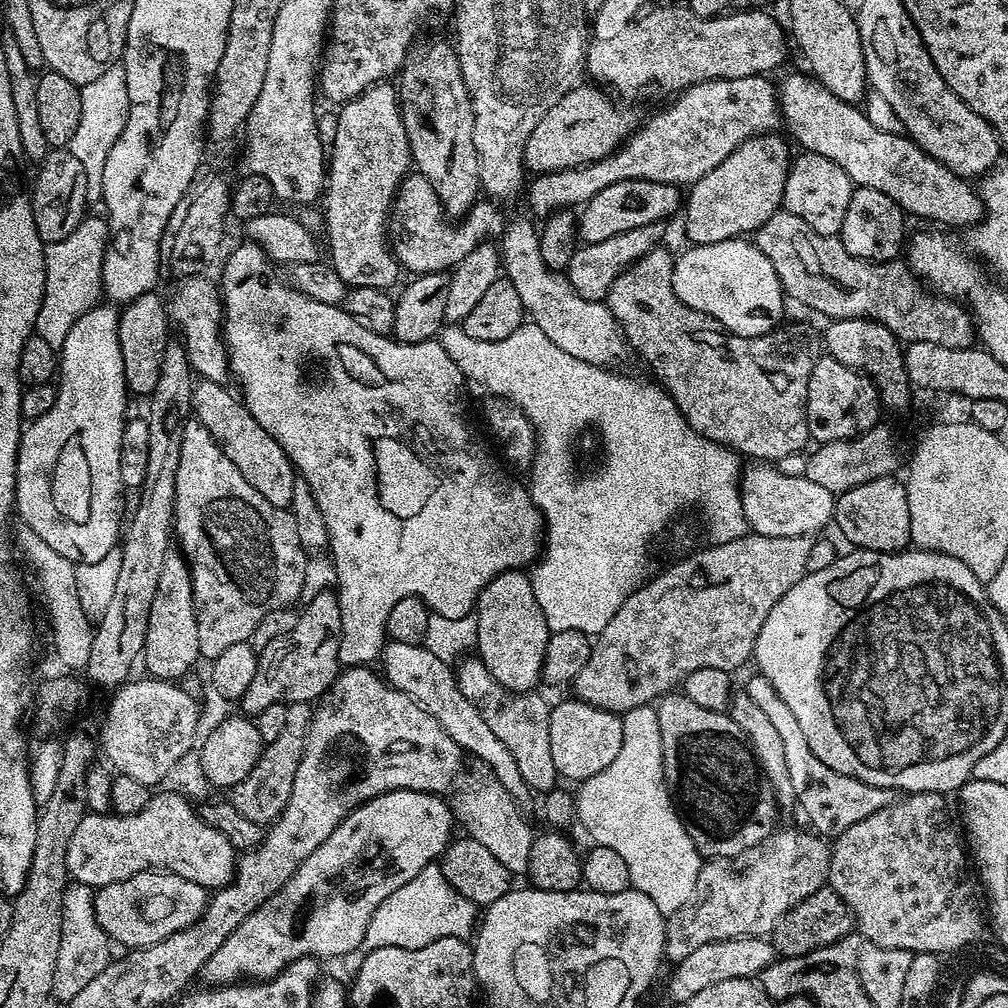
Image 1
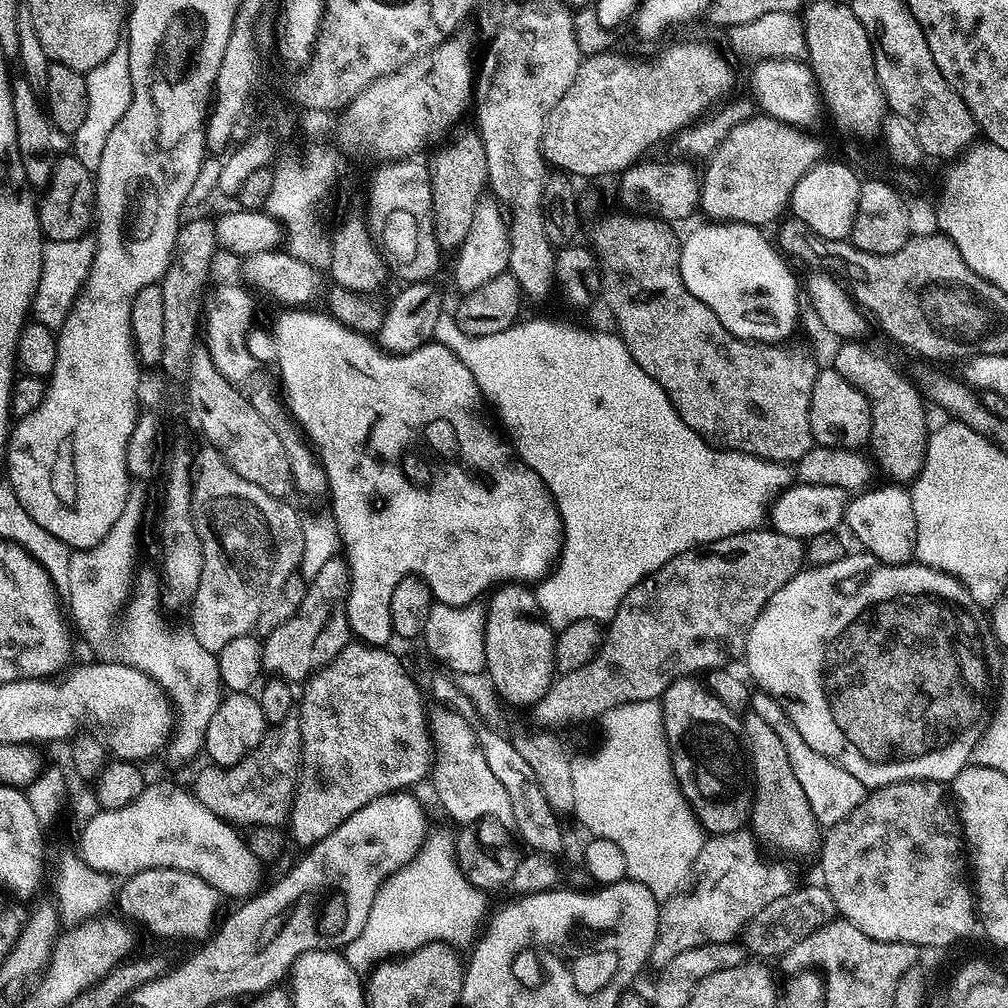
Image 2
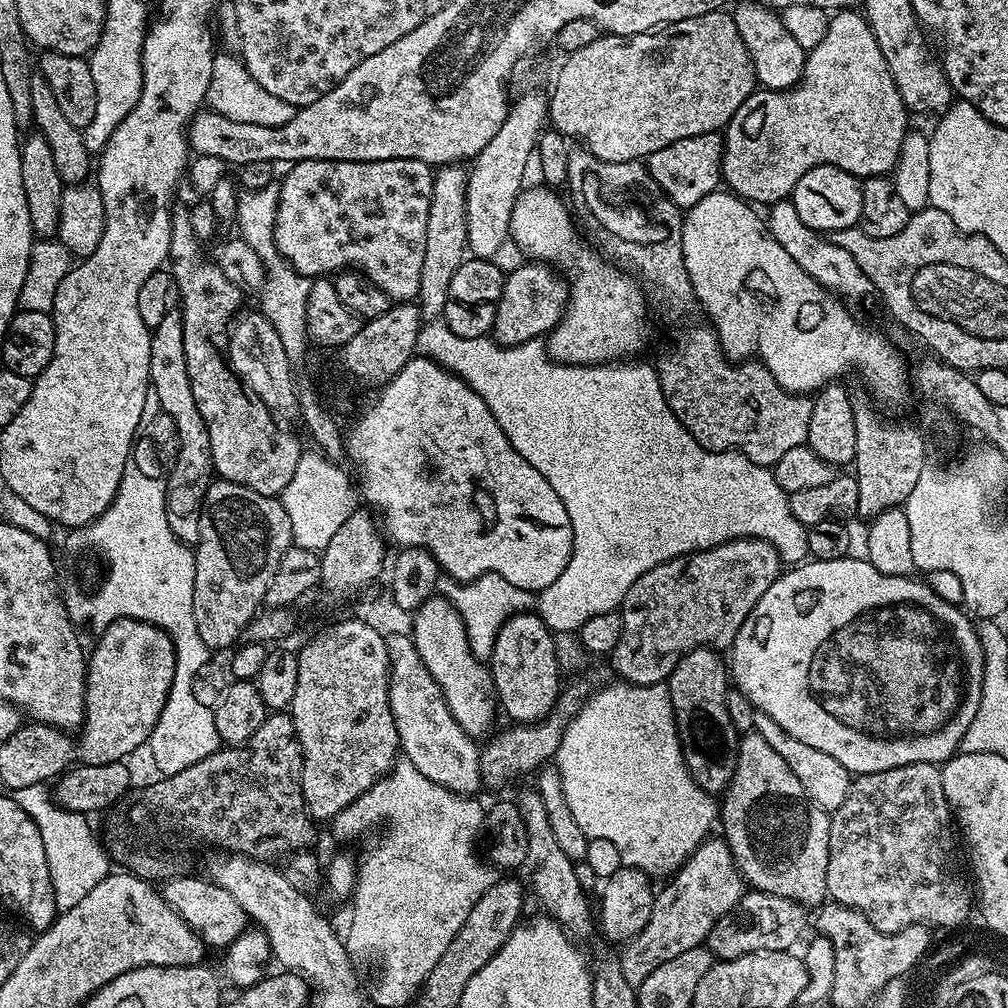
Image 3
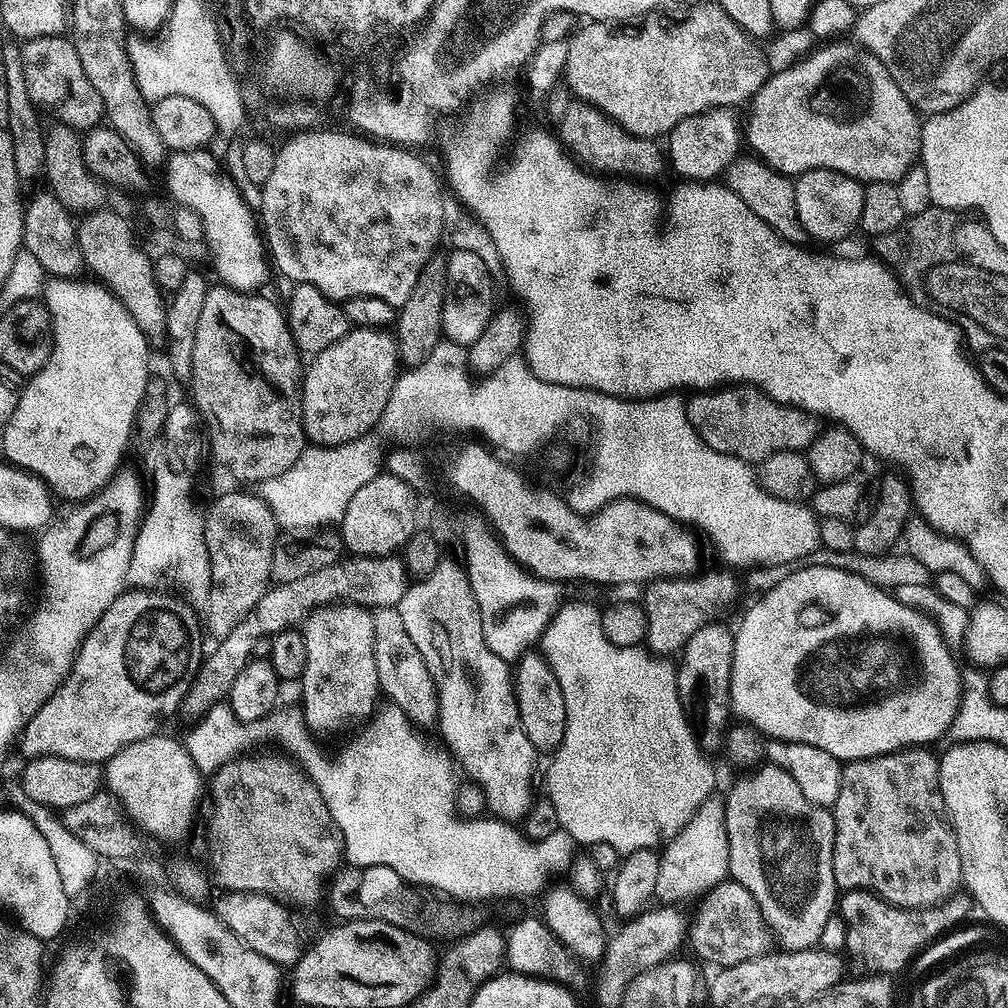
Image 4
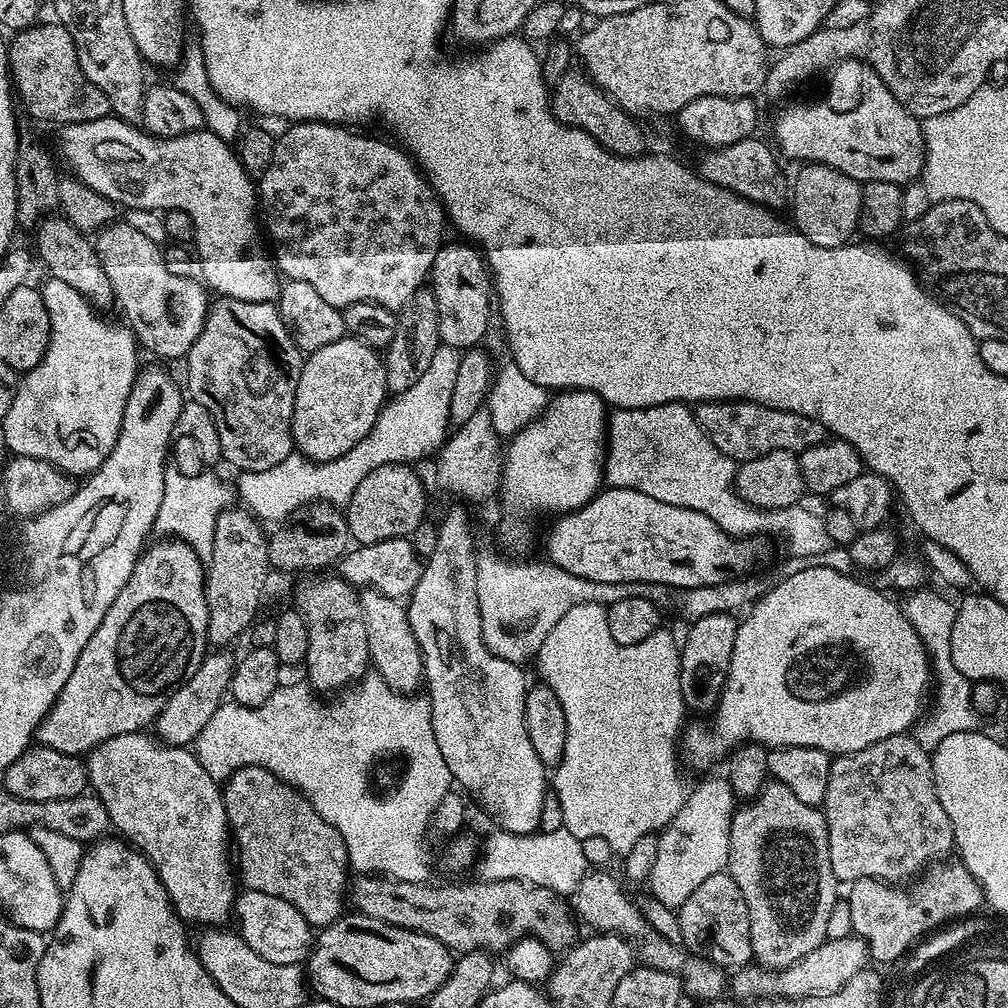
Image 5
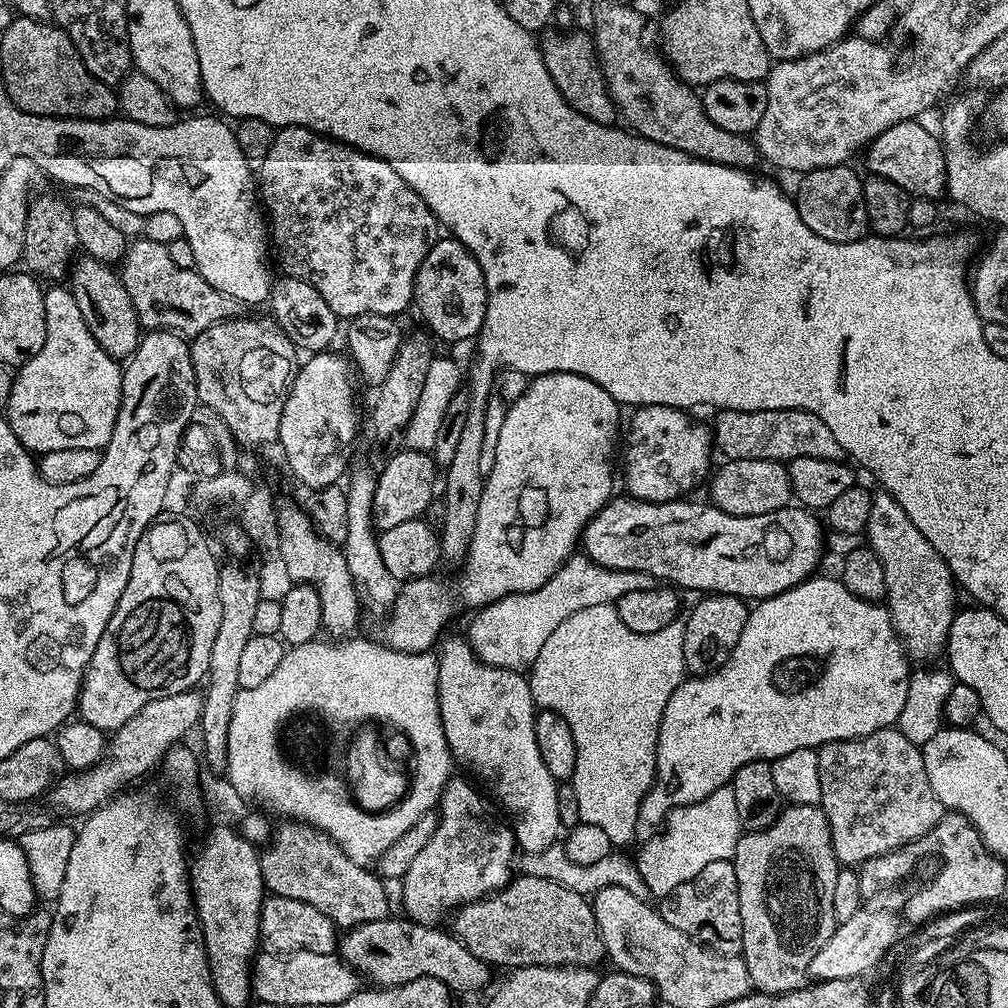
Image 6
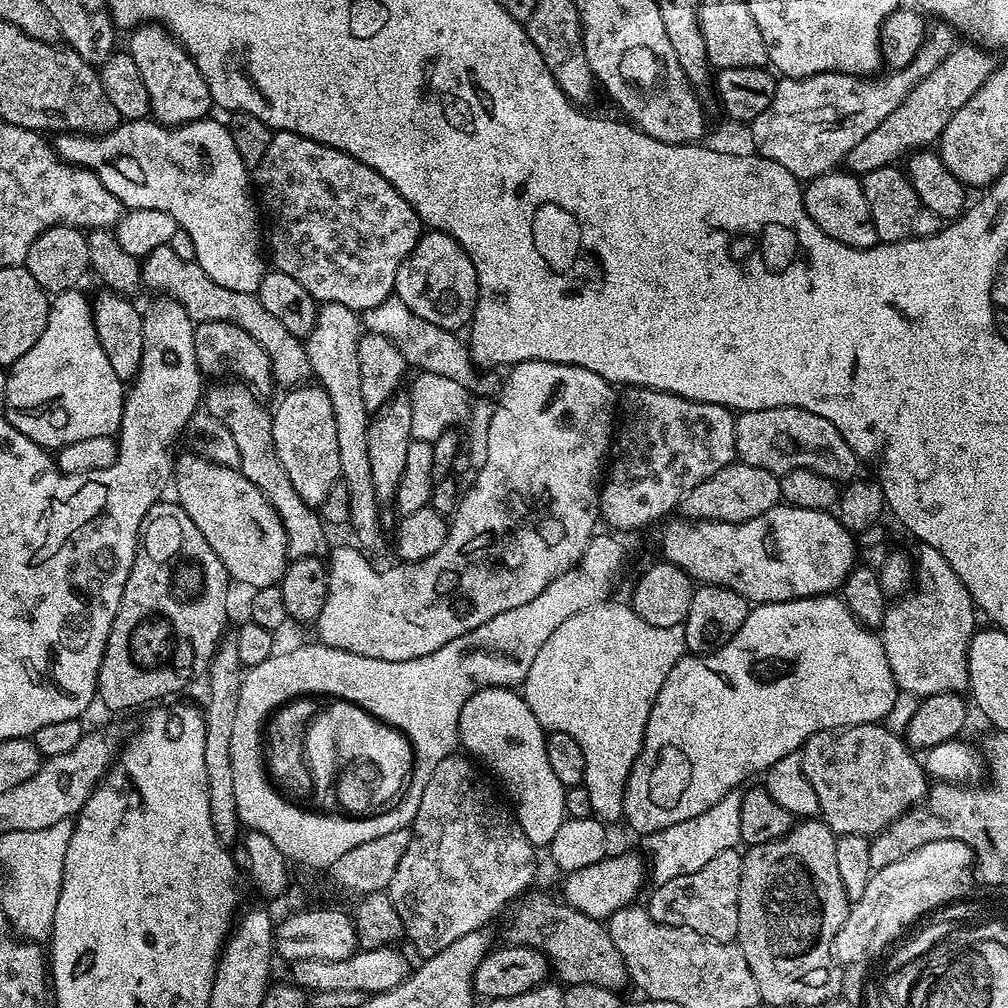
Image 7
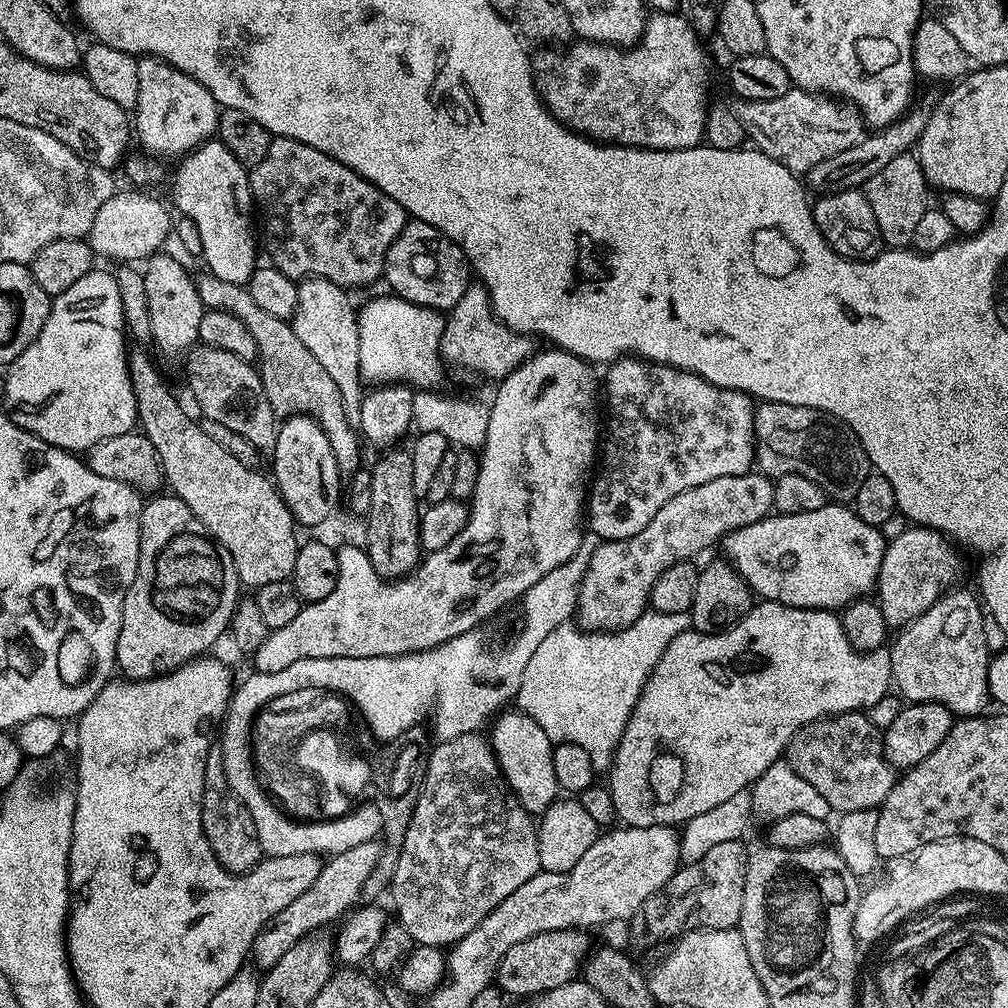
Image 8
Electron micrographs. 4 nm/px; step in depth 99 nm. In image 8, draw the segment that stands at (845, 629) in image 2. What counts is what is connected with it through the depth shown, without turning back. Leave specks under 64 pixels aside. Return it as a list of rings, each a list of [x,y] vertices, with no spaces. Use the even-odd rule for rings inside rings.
[[[756,602],[737,624],[732,624],[719,632],[689,630],[678,634],[678,638],[674,638],[674,642],[666,646],[662,658],[658,658],[652,673],[648,676],[642,694],[630,714],[626,730],[618,742],[616,753],[612,755],[612,766],[606,772],[608,788],[612,791],[612,808],[620,815],[619,823],[629,828],[683,826],[690,818],[698,818],[698,814],[714,810],[714,806],[726,802],[726,798],[755,784],[757,778],[770,765],[777,763],[785,755],[788,743],[792,741],[794,734],[798,734],[800,728],[826,716],[873,708],[883,696],[889,695],[892,687],[888,659],[875,652],[854,650],[854,646],[846,642],[846,634],[840,625],[840,616],[826,608],[791,608],[785,604]]]

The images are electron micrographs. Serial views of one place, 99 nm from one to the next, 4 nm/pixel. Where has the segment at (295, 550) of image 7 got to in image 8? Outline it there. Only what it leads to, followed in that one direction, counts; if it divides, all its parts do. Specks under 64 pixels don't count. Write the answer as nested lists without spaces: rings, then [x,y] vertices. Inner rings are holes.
[[[209,344],[193,347],[187,353],[186,359],[188,361],[184,364],[184,376],[188,379],[188,388],[192,391],[197,406],[200,407],[201,417],[219,422],[221,426],[226,426],[228,432],[246,438],[246,442],[250,442],[250,446],[254,446],[257,453],[271,454],[276,445],[278,417],[274,410],[270,410],[270,401],[266,398],[259,371],[249,361],[238,358],[238,354],[230,354],[230,350],[218,350]]]

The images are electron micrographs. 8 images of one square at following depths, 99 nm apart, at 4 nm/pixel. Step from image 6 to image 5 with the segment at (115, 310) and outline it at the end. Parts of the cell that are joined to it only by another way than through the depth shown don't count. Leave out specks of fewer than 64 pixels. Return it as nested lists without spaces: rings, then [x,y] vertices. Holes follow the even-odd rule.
[[[49,214],[35,229],[35,255],[48,267],[47,275],[53,280],[66,282],[66,286],[74,286],[78,294],[82,294],[90,301],[93,308],[105,310],[116,304],[116,294],[106,278],[106,270],[102,270],[102,262],[98,258],[93,241],[85,233],[78,231],[69,220],[60,214]]]

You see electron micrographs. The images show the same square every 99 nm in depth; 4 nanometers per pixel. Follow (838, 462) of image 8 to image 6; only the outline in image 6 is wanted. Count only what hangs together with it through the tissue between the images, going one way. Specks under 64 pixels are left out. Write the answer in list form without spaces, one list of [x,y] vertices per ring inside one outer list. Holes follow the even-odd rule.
[[[720,410],[715,413],[716,425],[711,425],[715,447],[724,455],[725,461],[730,460],[778,460],[787,462],[794,458],[826,458],[827,460],[844,460],[846,454],[842,446],[838,446],[838,438],[830,434],[830,426],[822,422],[813,412],[794,410],[758,410],[743,412],[742,410]]]

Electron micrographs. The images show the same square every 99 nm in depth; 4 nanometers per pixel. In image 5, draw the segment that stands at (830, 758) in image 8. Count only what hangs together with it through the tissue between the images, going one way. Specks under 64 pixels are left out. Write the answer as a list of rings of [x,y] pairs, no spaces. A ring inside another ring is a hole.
[[[912,734],[882,738],[866,746],[866,750],[833,755],[822,811],[828,823],[830,870],[834,870],[840,882],[858,878],[908,882],[937,858],[947,857],[944,855],[954,848],[950,814],[946,814],[942,802],[938,802],[929,749],[923,748]]]

